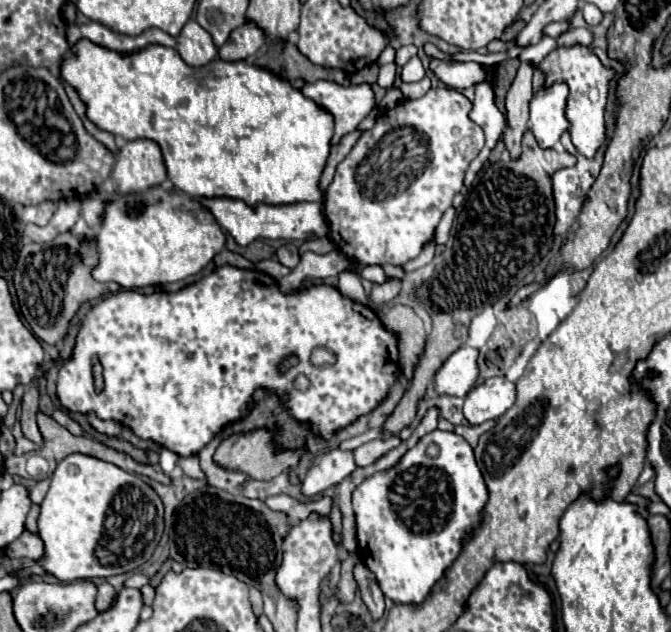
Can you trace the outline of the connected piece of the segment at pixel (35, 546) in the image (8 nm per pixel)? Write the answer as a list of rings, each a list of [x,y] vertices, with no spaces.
[[[23,532],[15,542],[7,546],[7,556],[11,560],[39,560],[43,556],[43,540],[37,534]]]

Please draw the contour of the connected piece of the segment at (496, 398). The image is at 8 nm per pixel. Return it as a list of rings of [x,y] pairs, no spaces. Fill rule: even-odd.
[[[505,376],[489,378],[475,386],[463,404],[463,416],[469,424],[483,424],[487,420],[497,420],[515,402],[515,384]]]

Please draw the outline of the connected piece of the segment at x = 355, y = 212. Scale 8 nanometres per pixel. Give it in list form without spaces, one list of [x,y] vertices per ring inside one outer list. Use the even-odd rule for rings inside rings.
[[[431,88],[423,98],[419,100],[401,100],[395,108],[383,112],[379,118],[377,118],[377,124],[363,132],[361,138],[357,140],[357,144],[353,146],[353,150],[347,154],[347,158],[337,166],[337,172],[335,172],[335,180],[333,184],[327,188],[325,192],[325,200],[323,200],[323,206],[325,206],[325,216],[329,220],[329,226],[331,226],[331,242],[335,244],[337,250],[341,250],[351,262],[355,260],[359,266],[373,266],[373,264],[405,264],[407,260],[419,256],[421,248],[433,240],[433,234],[435,234],[435,228],[443,216],[443,212],[451,206],[451,200],[453,196],[461,190],[463,186],[463,174],[469,166],[469,162],[479,154],[479,150],[483,148],[485,144],[485,138],[483,138],[483,130],[469,120],[469,110],[471,110],[471,102],[461,94],[461,92],[455,92],[451,88]]]

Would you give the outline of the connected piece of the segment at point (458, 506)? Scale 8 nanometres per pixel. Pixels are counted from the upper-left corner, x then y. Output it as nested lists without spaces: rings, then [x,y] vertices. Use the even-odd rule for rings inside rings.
[[[433,430],[419,440],[417,446],[407,450],[403,458],[389,470],[377,472],[363,480],[353,492],[353,510],[357,518],[357,542],[363,564],[375,574],[381,592],[393,602],[419,604],[423,602],[433,584],[451,566],[461,552],[461,540],[479,524],[481,510],[487,502],[487,488],[481,470],[475,462],[473,448],[463,436],[455,432]],[[429,442],[439,446],[439,458],[429,458],[425,448]]]

